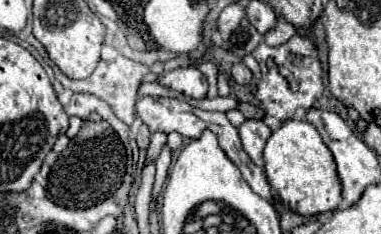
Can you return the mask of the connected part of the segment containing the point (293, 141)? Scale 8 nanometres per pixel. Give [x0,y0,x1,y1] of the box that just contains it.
[265,120,341,216]

